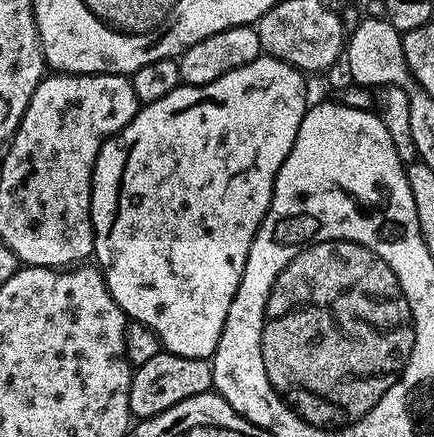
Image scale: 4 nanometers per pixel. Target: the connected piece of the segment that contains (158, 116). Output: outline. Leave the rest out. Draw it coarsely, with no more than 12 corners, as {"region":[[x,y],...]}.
{"region":[[263,54],[139,107],[93,259],[210,360],[306,113]]}

